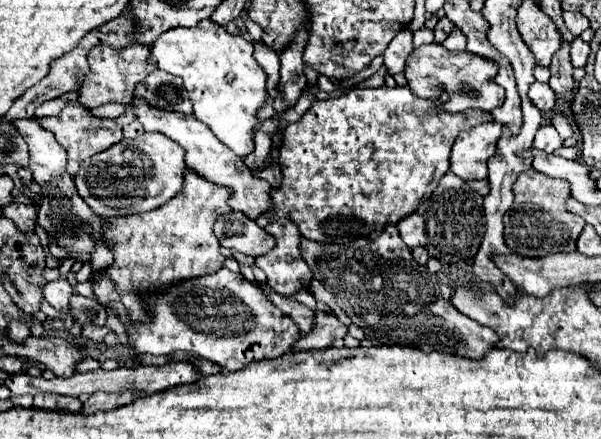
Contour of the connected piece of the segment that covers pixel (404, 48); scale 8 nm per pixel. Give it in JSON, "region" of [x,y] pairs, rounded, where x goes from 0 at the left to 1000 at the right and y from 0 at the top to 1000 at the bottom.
{"region":[[[679,64],[666,68],[656,91],[646,100],[642,123],[639,123],[639,146],[646,155],[646,169],[662,169],[672,164],[676,155],[676,137],[686,123],[689,105],[686,105],[686,73]]]}

